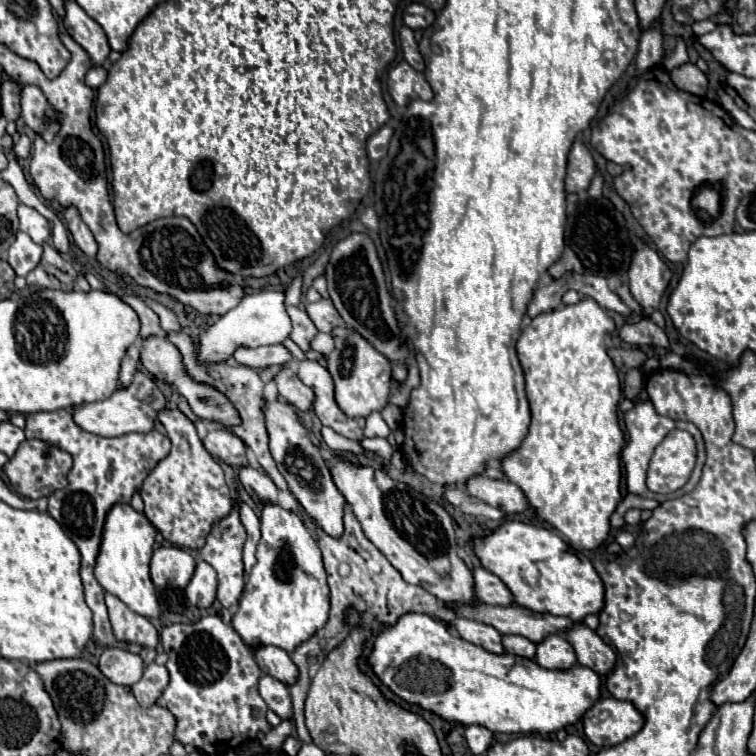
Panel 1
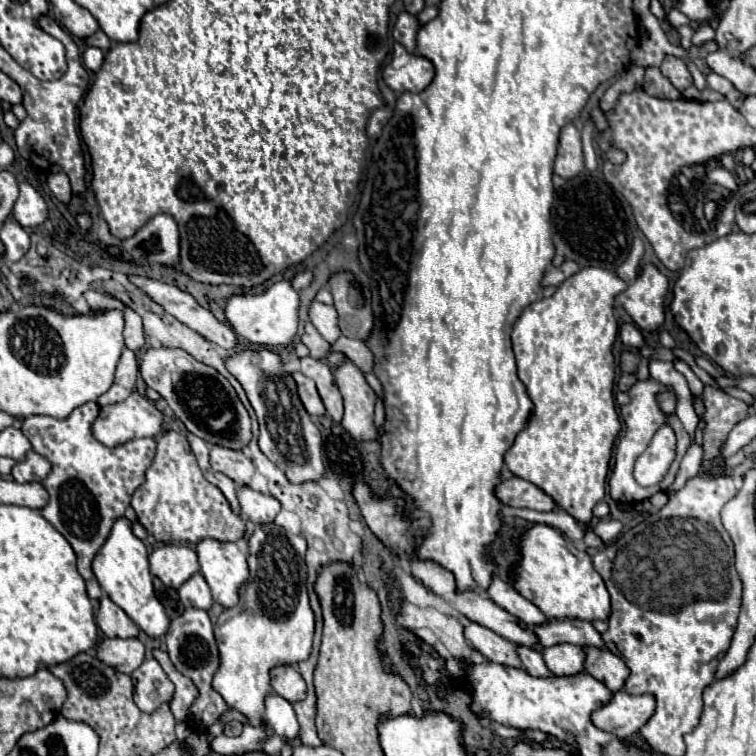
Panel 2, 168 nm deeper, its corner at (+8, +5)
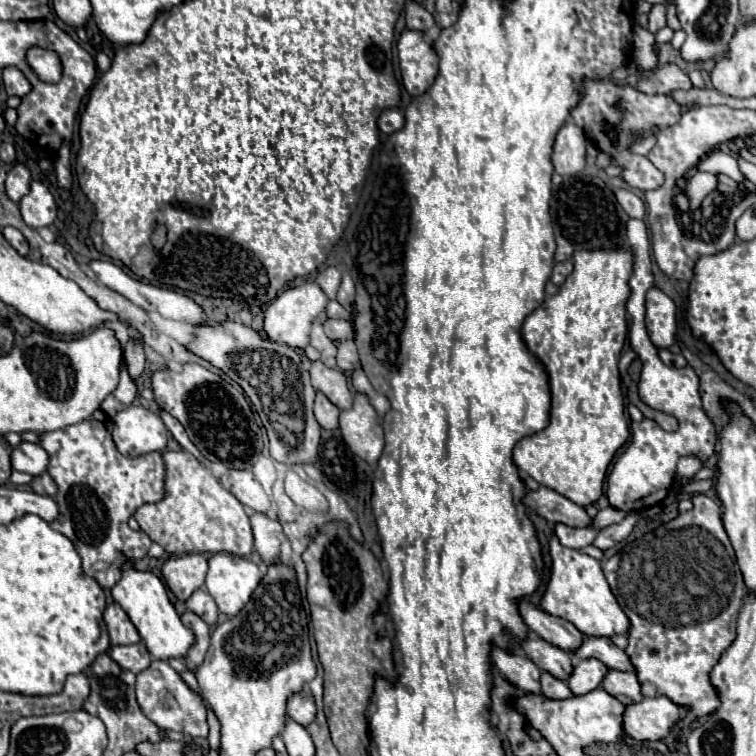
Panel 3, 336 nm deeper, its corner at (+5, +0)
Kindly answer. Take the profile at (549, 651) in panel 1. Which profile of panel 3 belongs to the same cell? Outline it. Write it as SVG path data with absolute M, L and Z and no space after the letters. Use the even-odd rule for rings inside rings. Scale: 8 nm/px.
M585 659L575 665L575 671L569 677L567 685L573 691L573 695L585 695L601 687L601 681L607 673L609 673L609 667L605 667L601 661Z

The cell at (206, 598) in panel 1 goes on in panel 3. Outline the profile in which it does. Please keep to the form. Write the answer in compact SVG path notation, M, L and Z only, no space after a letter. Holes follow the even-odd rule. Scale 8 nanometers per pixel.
M199 589L195 591L189 599L187 599L187 609L197 613L207 625L215 625L217 623L217 605L213 601L213 597L205 591L205 589Z

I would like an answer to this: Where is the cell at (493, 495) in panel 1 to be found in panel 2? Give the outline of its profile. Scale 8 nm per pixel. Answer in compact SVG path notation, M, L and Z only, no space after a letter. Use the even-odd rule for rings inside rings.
M510 478L510 480L498 482L494 494L502 504L508 504L514 508L532 508L532 510L540 510L540 512L556 510L550 496L546 496L534 484L520 480L520 478Z

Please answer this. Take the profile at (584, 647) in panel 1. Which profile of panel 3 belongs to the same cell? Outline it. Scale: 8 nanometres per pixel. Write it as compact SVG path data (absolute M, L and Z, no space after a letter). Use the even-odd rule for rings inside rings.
M609 671L601 685L609 695L619 699L623 705L633 705L643 699L641 685L633 671Z

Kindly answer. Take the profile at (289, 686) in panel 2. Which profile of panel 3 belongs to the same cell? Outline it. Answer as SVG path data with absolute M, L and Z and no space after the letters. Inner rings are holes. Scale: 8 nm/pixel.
M303 691L293 695L293 699L289 699L287 703L287 715L297 721L299 725L307 727L313 719L315 719L315 703L311 695L305 695Z

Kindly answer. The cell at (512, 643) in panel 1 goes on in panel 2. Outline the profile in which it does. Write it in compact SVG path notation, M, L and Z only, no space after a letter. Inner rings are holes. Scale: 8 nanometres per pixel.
M516 646L516 652L522 660L522 666L534 674L534 676L550 676L550 670L546 670L546 664L542 662L542 654L536 648L528 646Z

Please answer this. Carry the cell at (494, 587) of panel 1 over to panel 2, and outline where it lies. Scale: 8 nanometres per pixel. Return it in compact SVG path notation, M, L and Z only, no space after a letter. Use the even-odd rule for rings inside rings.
M498 576L492 578L492 582L490 582L488 590L486 590L486 596L492 602L496 602L500 608L504 608L506 612L510 612L512 616L516 616L522 622L526 622L528 626L546 622L546 616L532 602L528 602L526 598L522 598L508 582L500 580Z

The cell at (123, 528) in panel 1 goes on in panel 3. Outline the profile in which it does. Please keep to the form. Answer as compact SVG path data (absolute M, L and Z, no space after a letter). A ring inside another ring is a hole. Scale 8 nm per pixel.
M125 563L123 577L111 589L111 595L125 609L125 613L129 615L129 619L137 627L137 631L139 631L139 635L141 635L143 643L147 645L147 651L151 653L153 659L169 661L175 657L185 657L187 651L193 647L193 643L195 643L193 631L181 623L175 607L169 601L165 585L153 573L141 573L133 567L133 563Z

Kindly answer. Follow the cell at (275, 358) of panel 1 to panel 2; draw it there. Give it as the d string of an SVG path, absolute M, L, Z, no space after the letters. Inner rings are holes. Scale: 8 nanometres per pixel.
M130 276L130 280L138 288L146 290L146 294L150 298L154 298L154 302L158 302L168 314L172 314L174 318L178 318L180 322L190 326L194 332L198 332L206 340L216 342L218 346L222 346L226 350L238 348L238 338L232 332L232 328L218 322L210 310L202 308L184 290L170 286L170 284L162 284L158 280L148 280L148 278L138 278L138 276Z

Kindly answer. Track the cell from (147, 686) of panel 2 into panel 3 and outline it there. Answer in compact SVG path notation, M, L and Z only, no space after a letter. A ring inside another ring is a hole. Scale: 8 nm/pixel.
M153 661L145 671L137 675L137 703L145 717L165 731L179 731L191 737L207 737L207 707L201 695L197 695L181 675L167 661Z

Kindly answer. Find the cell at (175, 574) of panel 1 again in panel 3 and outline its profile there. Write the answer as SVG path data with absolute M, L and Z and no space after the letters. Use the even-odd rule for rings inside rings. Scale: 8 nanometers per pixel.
M201 553L169 557L163 565L163 577L171 593L179 601L187 601L193 591L203 589L207 575L207 559Z

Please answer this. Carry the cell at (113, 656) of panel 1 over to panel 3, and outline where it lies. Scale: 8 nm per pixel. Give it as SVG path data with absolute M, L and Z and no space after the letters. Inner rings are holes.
M135 643L135 645L117 645L111 647L109 651L111 659L115 659L123 669L131 673L139 673L151 665L151 655L145 647L145 643Z

